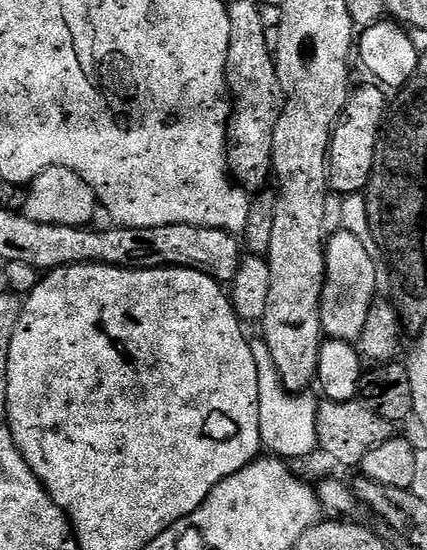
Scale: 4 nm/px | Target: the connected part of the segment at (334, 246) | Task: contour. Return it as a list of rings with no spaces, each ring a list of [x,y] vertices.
[[[342,228],[330,235],[325,242],[325,276],[321,296],[321,324],[328,339],[354,343],[365,328],[369,308],[377,300],[379,270],[375,258],[367,246],[358,238],[356,231]]]

